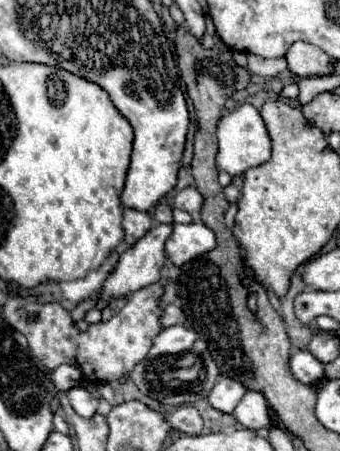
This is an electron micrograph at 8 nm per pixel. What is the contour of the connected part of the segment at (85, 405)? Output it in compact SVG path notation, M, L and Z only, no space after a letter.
M73 387L67 391L67 397L69 397L69 403L71 407L75 409L77 415L81 417L93 417L97 413L97 399L83 387Z

